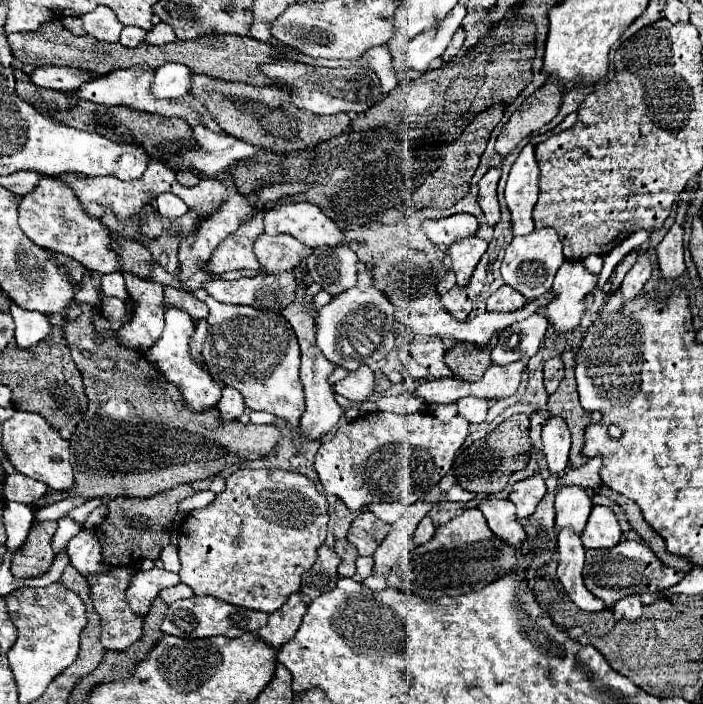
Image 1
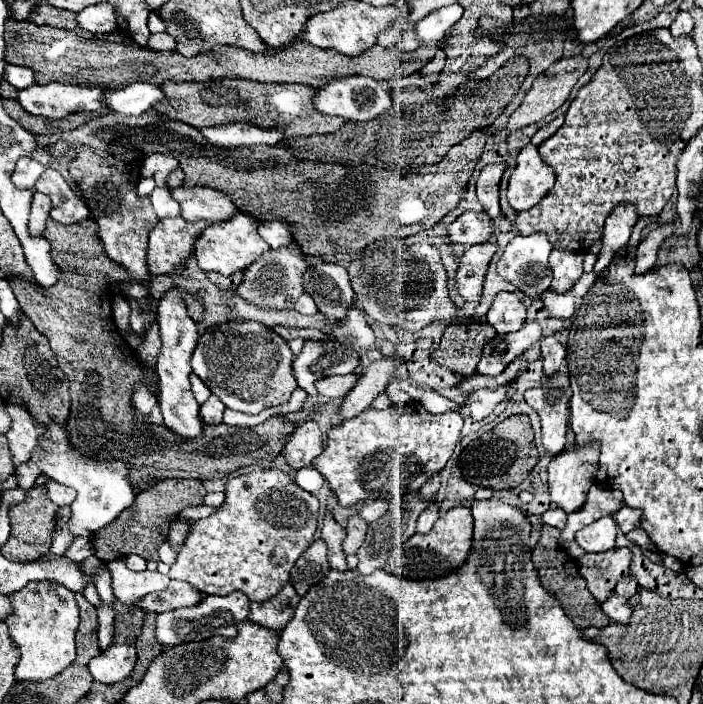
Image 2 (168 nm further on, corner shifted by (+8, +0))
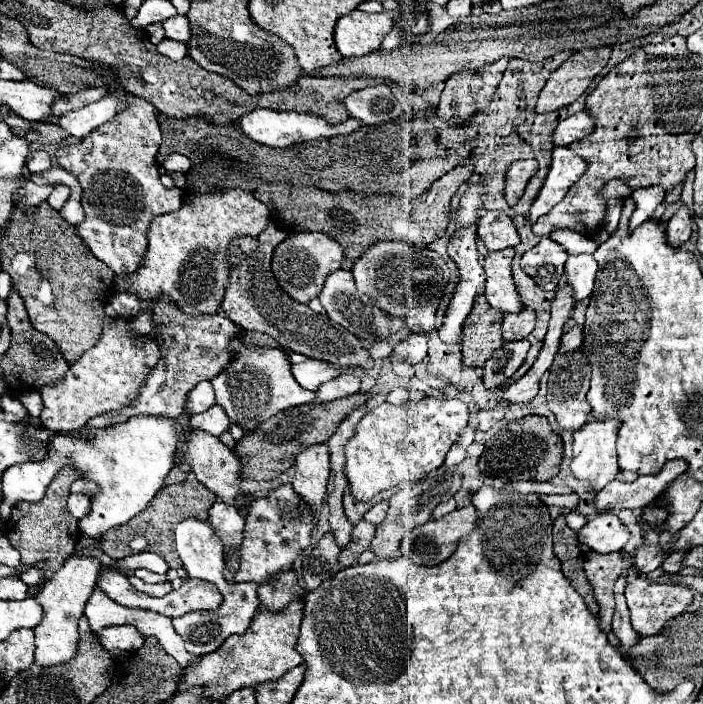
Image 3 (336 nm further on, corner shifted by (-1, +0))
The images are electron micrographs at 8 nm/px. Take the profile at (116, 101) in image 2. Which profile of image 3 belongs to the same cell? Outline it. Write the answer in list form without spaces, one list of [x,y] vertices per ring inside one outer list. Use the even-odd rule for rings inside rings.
[[[109,92],[99,102],[93,102],[79,110],[63,114],[61,118],[57,118],[57,126],[61,126],[73,138],[85,138],[91,130],[95,130],[99,124],[111,120],[125,106],[127,106],[125,100],[121,100]]]

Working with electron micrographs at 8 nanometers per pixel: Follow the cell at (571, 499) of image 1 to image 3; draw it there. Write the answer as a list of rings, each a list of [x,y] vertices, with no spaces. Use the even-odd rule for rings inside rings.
[[[589,418],[583,428],[575,430],[573,438],[573,462],[571,462],[571,472],[575,474],[577,480],[589,482],[593,484],[593,492],[599,492],[605,488],[605,484],[609,484],[611,480],[615,480],[615,474],[619,472],[617,466],[617,452],[615,452],[615,440],[617,440],[617,430],[619,430],[619,420],[617,418],[607,418],[607,420],[599,420],[599,418]]]

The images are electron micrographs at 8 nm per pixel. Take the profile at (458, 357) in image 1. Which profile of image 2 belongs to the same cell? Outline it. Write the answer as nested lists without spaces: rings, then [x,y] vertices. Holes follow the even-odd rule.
[[[465,319],[452,324],[445,329],[438,350],[434,350],[434,362],[468,378],[476,372],[482,346],[496,334],[487,321]]]

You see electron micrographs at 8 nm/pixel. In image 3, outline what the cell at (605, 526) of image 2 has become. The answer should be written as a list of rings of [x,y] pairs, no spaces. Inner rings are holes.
[[[613,512],[597,514],[579,530],[577,536],[581,544],[595,550],[597,554],[619,552],[629,540],[627,528],[621,524],[621,520]]]

